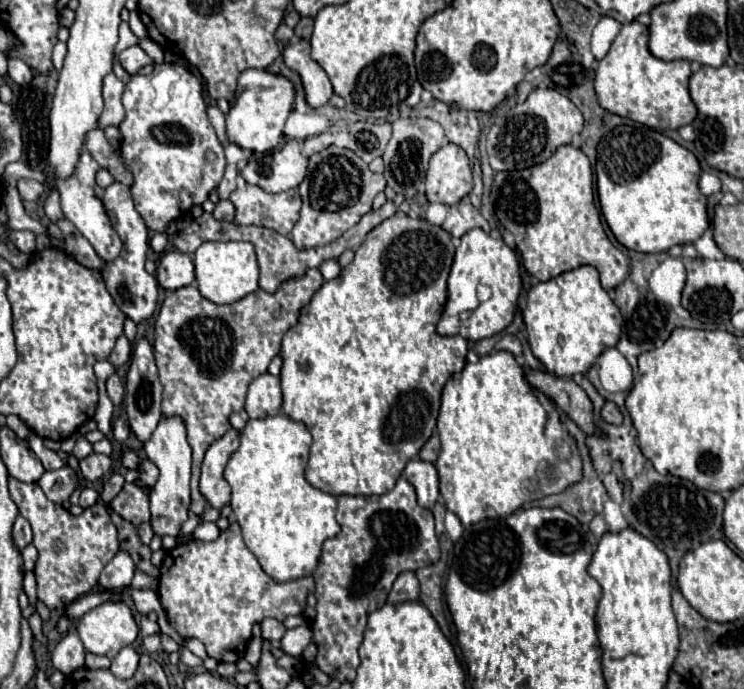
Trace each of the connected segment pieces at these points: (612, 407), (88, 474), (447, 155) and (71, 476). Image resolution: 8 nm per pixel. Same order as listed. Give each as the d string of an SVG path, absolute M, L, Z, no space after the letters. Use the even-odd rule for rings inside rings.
M605 403L605 405L603 405L603 409L601 409L601 419L603 419L605 423L619 425L619 423L623 421L623 415L621 415L621 411L617 409L617 405L615 405L615 403Z
M91 453L87 459L79 461L79 469L87 481L97 481L111 469L111 459L107 455Z
M445 143L429 161L427 199L431 203L457 205L473 191L473 177L467 153L453 143Z
M67 465L63 469L57 469L57 471L45 471L43 485L45 485L45 495L51 497L53 503L61 505L63 501L69 499L69 495L73 493L73 489L77 485L75 471Z

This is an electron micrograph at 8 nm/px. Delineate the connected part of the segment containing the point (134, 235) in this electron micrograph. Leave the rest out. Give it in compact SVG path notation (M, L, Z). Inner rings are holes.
M115 181L111 187L107 187L105 195L103 195L103 205L105 205L107 215L113 223L113 227L117 229L121 241L125 241L125 245L117 259L107 261L103 265L101 273L103 273L107 291L113 297L115 305L121 309L121 313L125 317L129 317L135 325L139 325L141 321L147 321L155 313L157 297L159 297L157 279L145 271L145 259L147 259L147 249L149 249L149 229L147 229L143 217L135 211L131 191L127 185Z

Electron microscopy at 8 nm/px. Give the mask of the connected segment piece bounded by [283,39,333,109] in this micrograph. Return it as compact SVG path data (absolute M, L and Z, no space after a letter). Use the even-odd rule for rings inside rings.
M299 39L293 43L295 45L287 45L283 51L285 65L301 77L301 83L305 89L305 101L309 107L317 109L317 107L327 105L333 95L333 87L331 87L327 73L323 71L323 67L319 63L315 63L309 57L309 51L311 51L309 41Z

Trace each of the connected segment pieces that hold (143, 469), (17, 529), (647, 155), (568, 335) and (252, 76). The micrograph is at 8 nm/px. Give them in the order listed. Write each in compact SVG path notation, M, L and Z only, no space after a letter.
M145 459L145 461L141 461L141 465L139 465L139 475L141 475L141 481L151 487L151 485L155 483L155 479L159 477L159 469L157 469L155 463L151 463L149 459Z
M19 515L19 517L15 519L15 523L13 523L11 537L13 537L13 543L15 543L15 547L17 547L19 551L23 551L23 549L33 541L33 537L31 537L31 525L29 525L27 519L23 519L21 515Z
M619 125L609 131L597 145L597 193L603 217L617 237L617 241L633 251L661 253L671 245L693 243L709 227L707 197L699 191L697 181L701 175L699 161L691 151L677 145L673 139L649 129L645 125Z
M583 265L531 287L523 309L523 321L533 355L551 375L571 379L577 373L585 375L605 349L617 345L623 318L601 287L597 269Z
M261 69L243 71L237 81L235 99L231 101L229 113L225 115L229 141L239 145L241 149L249 149L255 153L265 153L275 149L283 139L283 127L291 111L293 99L295 99L295 89L291 81L287 81L285 77L271 75Z

